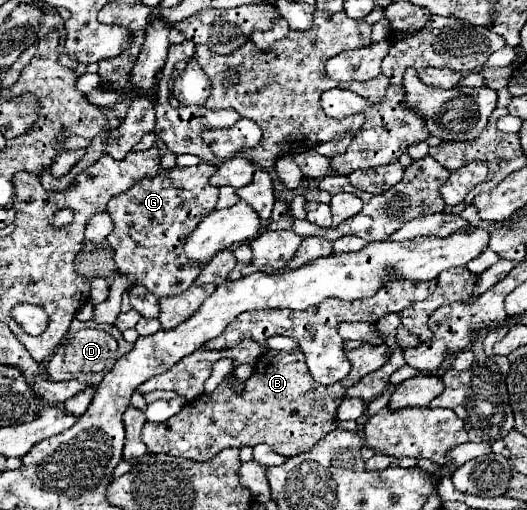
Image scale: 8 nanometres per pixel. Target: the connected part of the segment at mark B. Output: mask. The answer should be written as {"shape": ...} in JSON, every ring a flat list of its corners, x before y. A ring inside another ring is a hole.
{"shape":[[368,343,345,351,351,361,351,373,345,381,335,385,317,383,307,365,301,349,297,351,265,351,253,367,251,379,245,383,243,395,231,391,230,375,209,395,199,395,187,403,177,415,163,423,145,423,143,443,149,453,167,453,193,461,207,461,211,455,225,447,253,447,267,443,275,453,295,457,311,451,329,431,337,429,337,409,345,397,345,389,355,385,367,373,373,373,387,361,387,346]]}

